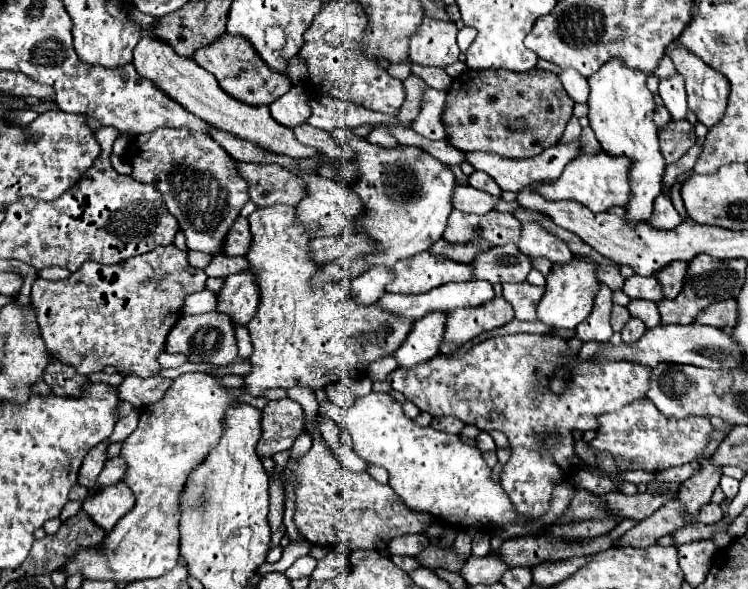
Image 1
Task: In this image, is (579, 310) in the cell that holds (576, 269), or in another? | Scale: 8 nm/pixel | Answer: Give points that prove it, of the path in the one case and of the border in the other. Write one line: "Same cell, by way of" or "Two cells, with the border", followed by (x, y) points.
Same cell, by way of (583, 279), (582, 302)

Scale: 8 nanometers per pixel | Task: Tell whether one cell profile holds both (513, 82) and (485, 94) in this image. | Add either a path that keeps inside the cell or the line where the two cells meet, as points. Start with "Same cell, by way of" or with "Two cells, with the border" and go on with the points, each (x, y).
Same cell, by way of (497, 88)

